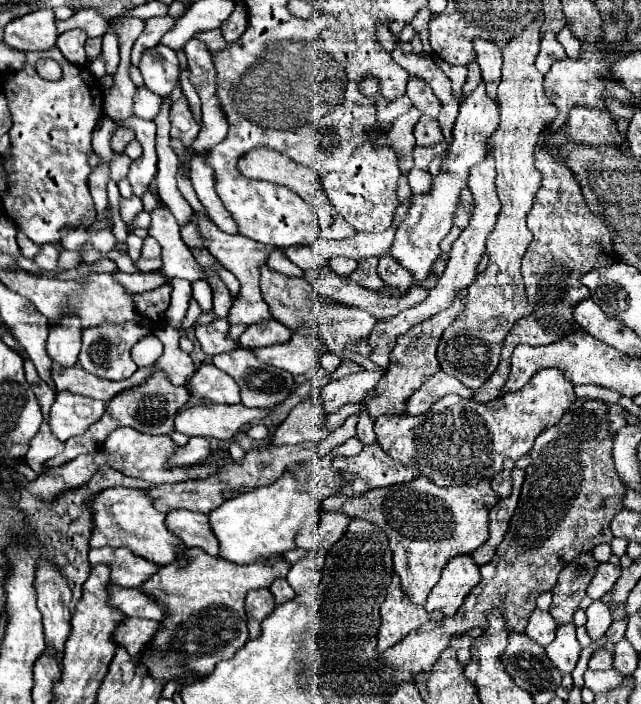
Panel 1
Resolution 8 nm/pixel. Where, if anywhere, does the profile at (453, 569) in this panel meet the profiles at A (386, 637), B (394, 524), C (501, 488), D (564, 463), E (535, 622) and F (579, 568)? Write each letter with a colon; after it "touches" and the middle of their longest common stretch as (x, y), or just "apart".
A: touches (434, 611)
B: touches (442, 571)
C: apart
D: touches (467, 594)
E: apart
F: apart

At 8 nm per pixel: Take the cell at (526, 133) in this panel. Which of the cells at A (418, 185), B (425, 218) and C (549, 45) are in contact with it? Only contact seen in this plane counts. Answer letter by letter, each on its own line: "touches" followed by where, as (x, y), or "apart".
A: apart
B: touches (496, 125)
C: touches (537, 56)

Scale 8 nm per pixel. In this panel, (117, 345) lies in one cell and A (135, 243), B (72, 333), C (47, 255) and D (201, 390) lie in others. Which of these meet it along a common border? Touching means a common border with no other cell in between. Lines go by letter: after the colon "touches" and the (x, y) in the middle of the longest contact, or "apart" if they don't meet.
A: apart
B: touches (79, 348)
C: apart
D: apart

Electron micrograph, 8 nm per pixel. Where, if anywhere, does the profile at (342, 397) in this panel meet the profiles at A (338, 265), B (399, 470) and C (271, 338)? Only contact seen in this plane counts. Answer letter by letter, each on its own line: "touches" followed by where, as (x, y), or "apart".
A: apart
B: apart
C: apart

